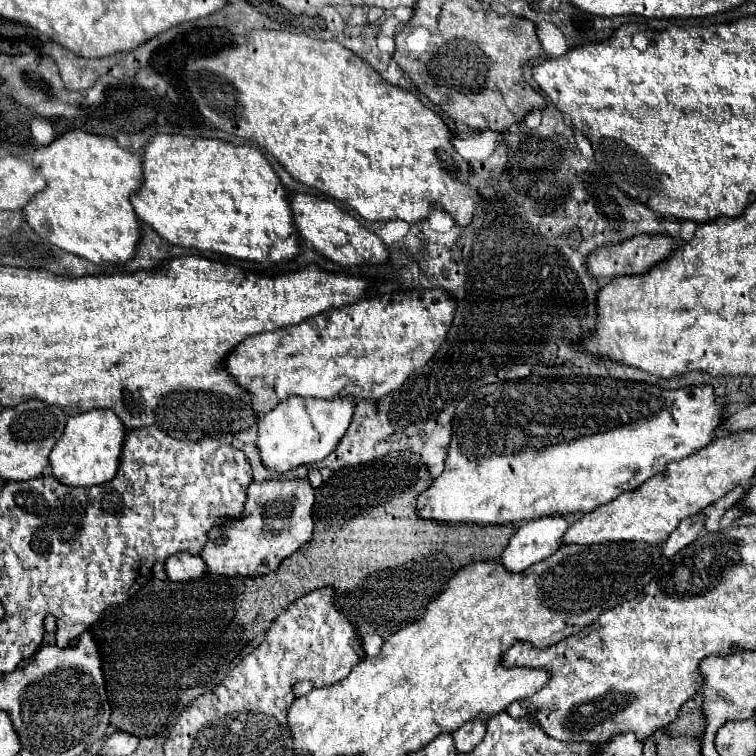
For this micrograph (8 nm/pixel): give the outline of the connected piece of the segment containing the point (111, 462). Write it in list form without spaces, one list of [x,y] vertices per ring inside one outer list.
[[[95,409],[89,413],[69,417],[61,441],[57,441],[49,455],[51,473],[59,477],[61,483],[73,487],[93,487],[111,481],[119,471],[125,435],[125,425],[109,409]]]

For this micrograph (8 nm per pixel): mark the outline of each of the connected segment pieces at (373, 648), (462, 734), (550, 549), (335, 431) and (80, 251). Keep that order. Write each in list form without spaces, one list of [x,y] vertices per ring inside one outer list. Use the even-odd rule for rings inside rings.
[[[367,635],[363,637],[363,649],[369,657],[379,657],[381,655],[381,647],[383,647],[383,639],[377,635]]]
[[[475,719],[475,721],[467,721],[465,725],[461,725],[461,729],[457,729],[453,733],[455,739],[455,747],[459,753],[467,753],[473,751],[475,745],[481,743],[485,735],[485,721],[483,719]]]
[[[565,515],[541,517],[537,521],[521,523],[501,555],[503,565],[509,571],[521,571],[547,559],[559,551],[567,529],[569,519]]]
[[[297,395],[287,397],[275,409],[259,417],[259,439],[261,459],[265,467],[285,473],[299,465],[323,461],[343,439],[351,425],[355,413],[355,397],[335,397],[335,399],[301,399]]]
[[[67,131],[59,135],[51,145],[39,147],[29,157],[35,171],[45,177],[47,185],[35,193],[29,203],[21,209],[25,223],[51,245],[85,257],[91,263],[123,263],[135,255],[139,241],[139,221],[129,203],[129,195],[141,185],[141,161],[135,153],[121,149],[115,139],[91,135],[87,131]]]

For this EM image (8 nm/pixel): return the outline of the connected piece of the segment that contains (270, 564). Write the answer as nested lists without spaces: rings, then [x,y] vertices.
[[[307,479],[263,481],[251,483],[247,489],[245,511],[237,521],[211,529],[209,541],[201,551],[209,573],[215,575],[247,575],[271,573],[279,563],[311,541],[313,535],[313,503],[315,489]]]

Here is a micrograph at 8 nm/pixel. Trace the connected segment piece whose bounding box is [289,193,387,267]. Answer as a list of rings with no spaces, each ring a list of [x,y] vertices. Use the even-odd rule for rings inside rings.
[[[293,193],[289,195],[289,207],[293,213],[293,225],[297,233],[333,263],[341,267],[353,267],[361,263],[387,261],[385,243],[375,233],[359,225],[349,213],[341,211],[333,201],[319,199],[315,195],[305,195],[305,193]]]

